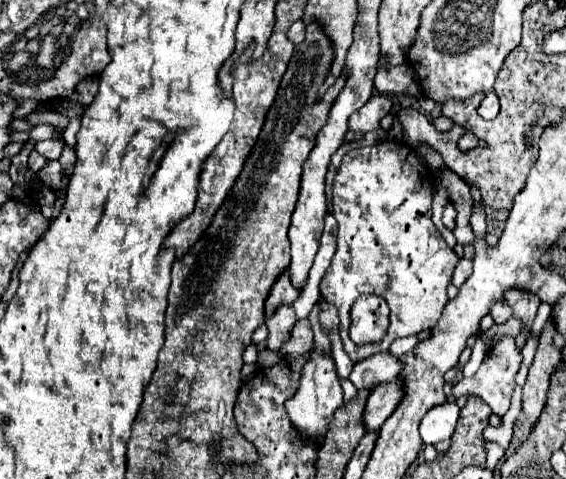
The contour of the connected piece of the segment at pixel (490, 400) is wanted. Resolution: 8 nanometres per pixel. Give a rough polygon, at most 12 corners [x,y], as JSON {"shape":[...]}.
{"shape":[[512,336],[488,350],[452,394],[478,396],[506,414],[522,354]]}

